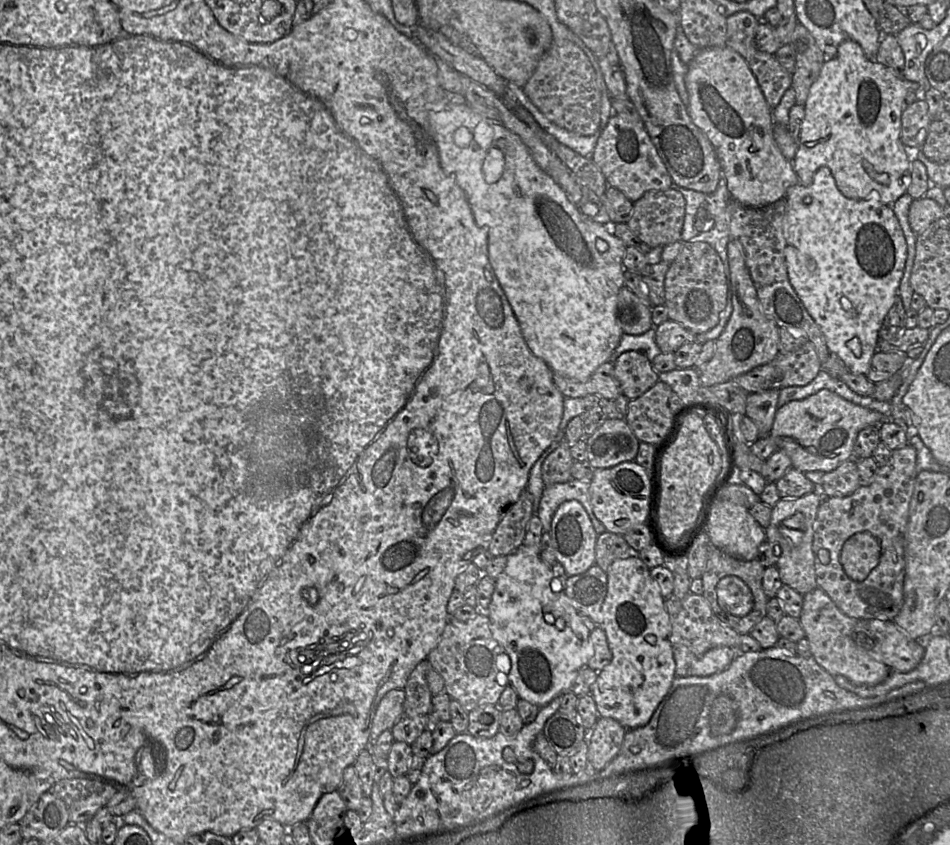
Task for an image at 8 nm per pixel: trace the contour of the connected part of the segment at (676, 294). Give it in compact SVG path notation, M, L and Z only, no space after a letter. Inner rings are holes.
M704 241L684 242L680 253L669 265L664 289L668 319L678 322L695 335L715 327L727 303L726 277L717 251Z

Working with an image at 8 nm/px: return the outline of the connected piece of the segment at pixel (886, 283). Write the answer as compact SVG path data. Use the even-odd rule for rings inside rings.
M822 166L816 171L812 183L808 186L803 186L798 183L788 187L785 199L787 206L783 225L783 236L785 238L784 257L789 282L808 313L822 331L829 351L835 353L853 374L867 375L871 359L878 350L879 330L894 302L895 295L897 294L905 270L907 242L899 220L892 207L879 200L878 194L871 198L864 199L852 199L844 196L838 189L831 170L826 166Z

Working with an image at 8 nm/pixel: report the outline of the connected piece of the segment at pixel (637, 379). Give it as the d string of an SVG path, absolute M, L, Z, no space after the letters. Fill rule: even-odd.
M630 350L619 355L614 362L615 377L621 394L633 400L645 393L657 381L659 375L651 361L640 351Z

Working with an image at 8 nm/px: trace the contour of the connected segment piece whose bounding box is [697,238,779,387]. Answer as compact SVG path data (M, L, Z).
M731 238L728 242L727 257L733 311L722 333L715 340L712 358L697 369L702 387L732 380L740 374L772 361L779 353L779 326L773 318L768 318L761 308L754 282L743 256L743 247L737 239Z

